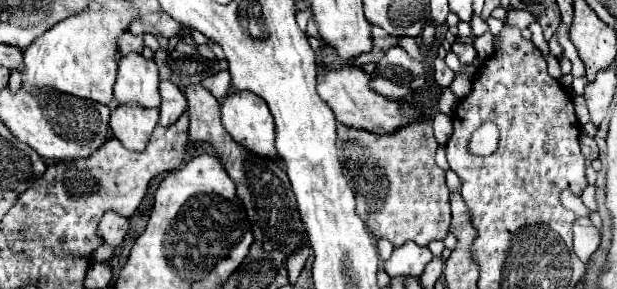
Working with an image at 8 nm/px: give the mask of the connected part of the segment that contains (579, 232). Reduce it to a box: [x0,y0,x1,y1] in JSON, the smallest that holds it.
[573,217,601,263]

